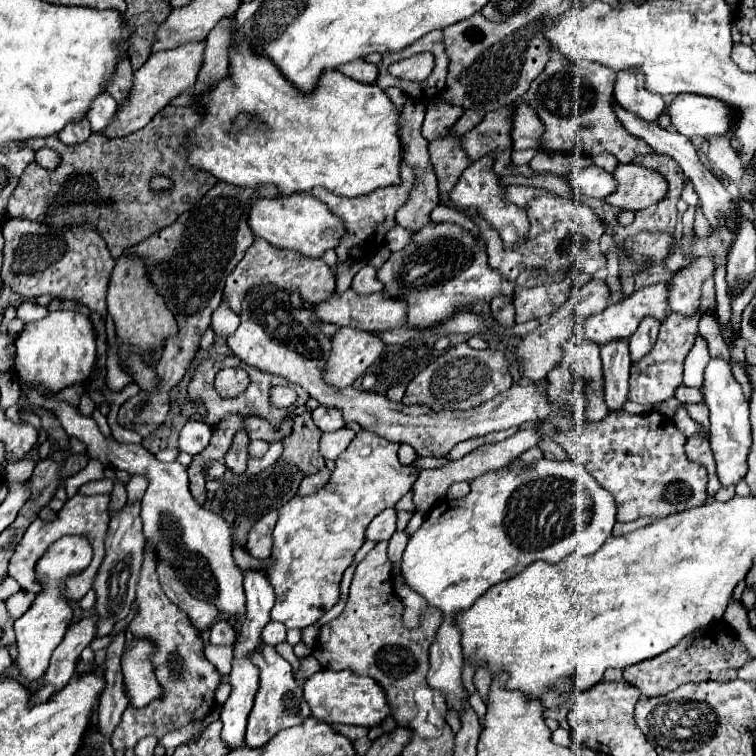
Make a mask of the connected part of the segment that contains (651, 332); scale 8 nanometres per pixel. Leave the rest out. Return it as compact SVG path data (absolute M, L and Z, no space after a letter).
M654 316L642 318L642 322L638 324L638 330L628 338L630 340L630 354L632 360L642 358L644 354L648 354L648 350L652 350L656 338L658 338L658 330L660 330L662 322Z

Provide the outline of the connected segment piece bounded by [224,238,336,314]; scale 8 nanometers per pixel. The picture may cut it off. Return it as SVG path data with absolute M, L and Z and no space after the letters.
M254 238L252 246L248 248L242 262L228 276L226 288L224 288L224 298L230 302L232 310L236 314L240 314L240 302L244 300L244 294L252 286L262 286L262 284L274 284L288 292L300 290L302 298L306 298L310 304L322 302L322 298L328 294L334 294L334 288L336 288L332 270L320 258L308 258L308 256L302 256L292 250L278 250L270 242L264 242L264 238Z

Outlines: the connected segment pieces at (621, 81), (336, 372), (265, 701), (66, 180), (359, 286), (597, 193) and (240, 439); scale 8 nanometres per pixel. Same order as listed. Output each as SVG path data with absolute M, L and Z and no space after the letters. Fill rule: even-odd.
M618 74L616 80L616 102L636 114L644 122L656 122L664 110L664 98L644 90L644 78L640 74Z
M340 328L332 336L332 352L322 372L324 382L336 390L352 386L384 354L384 348L384 342L370 332Z
M262 644L260 650L252 654L252 662L256 662L256 666L260 668L260 694L256 694L254 708L248 716L244 744L248 748L260 748L268 744L280 730L298 726L306 718L310 718L310 706L304 700L302 684L296 682L292 676L292 666L288 666L288 662L280 658L280 654L276 654L274 648L268 648L268 644Z
M164 106L144 128L116 140L108 140L100 134L92 134L86 142L76 146L66 146L58 140L58 134L52 134L48 138L34 138L30 140L30 146L48 146L56 150L62 156L62 164L56 170L46 170L38 162L32 162L20 176L20 184L12 192L8 200L8 214L12 218L28 218L36 222L46 222L52 226L78 226L84 222L90 222L94 228L100 230L102 238L108 244L108 250L112 258L120 258L126 248L132 248L140 242L144 242L154 232L170 226L176 222L176 218L190 210L214 184L216 178L204 170L196 170L186 162L186 150L184 150L184 136L194 126L200 124L200 114L194 106ZM164 174L174 180L174 188L170 192L152 192L150 190L150 178Z
M364 266L364 268L360 268L360 272L354 276L352 288L354 288L358 294L380 292L382 286L380 286L380 282L376 280L376 268L374 268L374 266Z
M578 166L568 176L572 188L590 198L604 198L616 190L616 180L604 168L598 166Z
M238 430L234 434L234 440L232 440L232 446L226 454L226 466L234 472L234 474L244 474L246 470L246 462L248 462L248 432L246 430Z

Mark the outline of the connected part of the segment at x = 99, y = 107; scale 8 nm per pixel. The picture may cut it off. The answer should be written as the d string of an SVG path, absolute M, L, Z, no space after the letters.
M100 92L100 94L92 100L86 118L90 120L92 130L94 130L94 132L100 132L104 126L108 126L108 122L112 120L114 114L116 114L116 100L114 100L108 92Z

